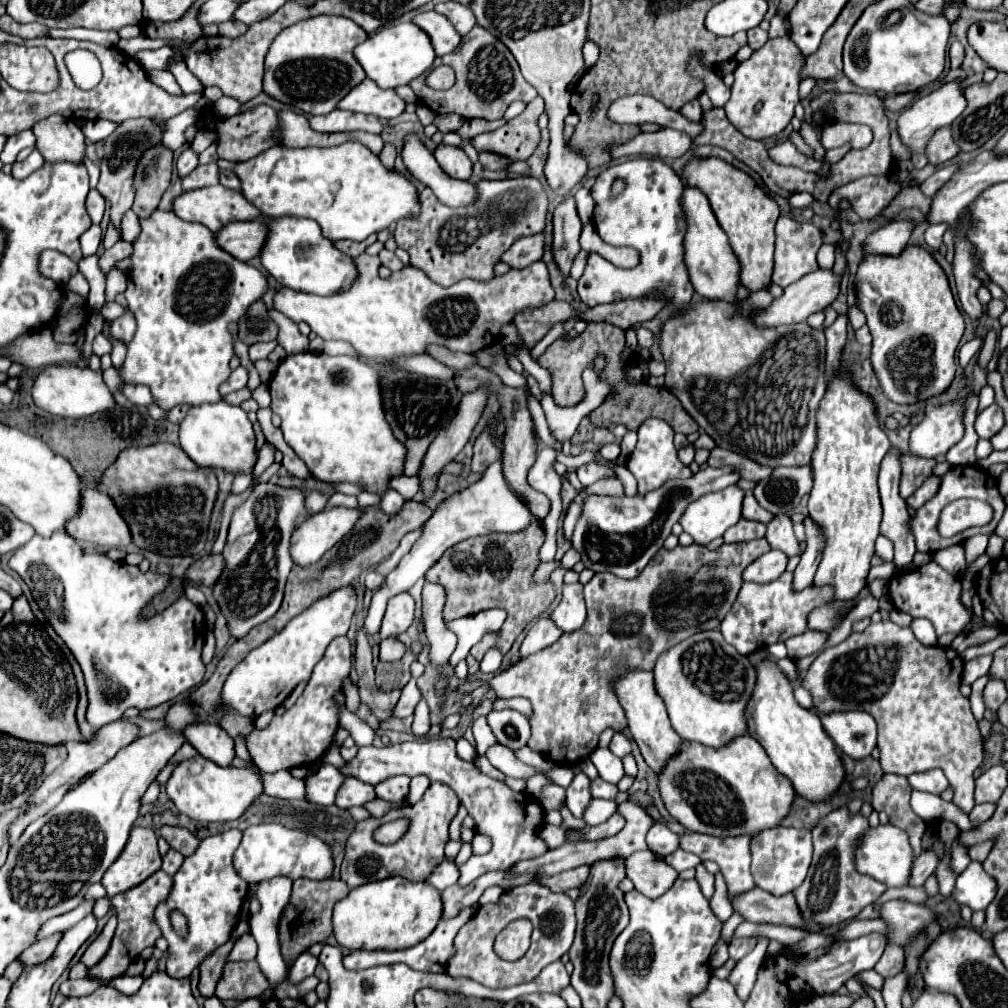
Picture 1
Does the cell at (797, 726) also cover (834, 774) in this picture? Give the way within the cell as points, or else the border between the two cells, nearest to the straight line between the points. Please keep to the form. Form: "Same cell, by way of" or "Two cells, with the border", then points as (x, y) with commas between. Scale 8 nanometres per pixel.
Same cell, by way of (824, 765)

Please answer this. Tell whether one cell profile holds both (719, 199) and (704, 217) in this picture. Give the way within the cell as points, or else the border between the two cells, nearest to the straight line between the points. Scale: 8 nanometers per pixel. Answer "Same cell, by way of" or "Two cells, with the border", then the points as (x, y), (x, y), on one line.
Two cells, with the border (687, 187), (700, 190), (710, 201), (710, 206), (720, 226), (728, 235), (732, 250), (734, 250), (740, 261), (741, 285)

